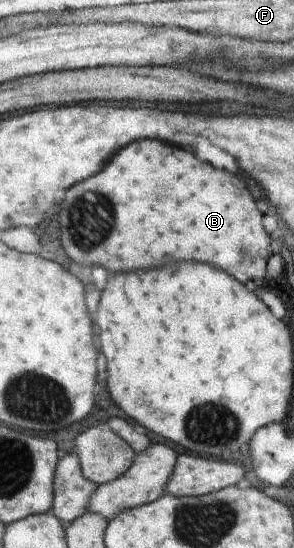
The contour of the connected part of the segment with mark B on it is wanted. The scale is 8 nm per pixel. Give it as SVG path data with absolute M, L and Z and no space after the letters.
M137 141L121 149L111 163L97 175L65 191L59 211L59 231L65 253L71 261L91 267L101 265L107 271L135 271L163 267L179 261L201 261L223 269L241 283L261 281L265 265L273 254L268 232L261 225L261 213L253 197L235 175L217 171L209 163L201 163L193 153L159 141Z

